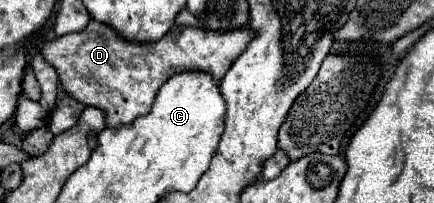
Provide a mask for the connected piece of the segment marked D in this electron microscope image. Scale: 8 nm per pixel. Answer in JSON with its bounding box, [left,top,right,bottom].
[41,20,253,126]

